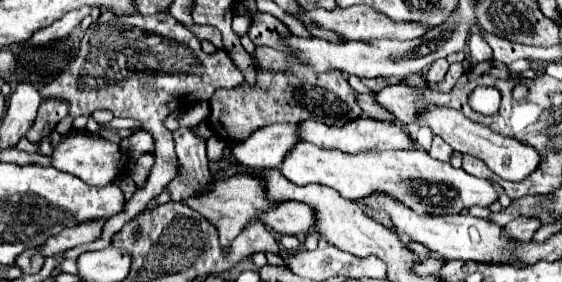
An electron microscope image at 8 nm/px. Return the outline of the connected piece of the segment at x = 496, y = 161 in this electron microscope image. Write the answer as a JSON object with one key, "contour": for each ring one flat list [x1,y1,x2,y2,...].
{"contour":[[431,107,431,109,425,109,421,113,421,117,417,117,417,123,431,127,433,135,439,135,455,151,459,151,463,155,469,153,469,155,485,161,485,165,493,173,497,173,501,179,523,181,527,175,531,175,541,165,539,151,535,147,531,147,529,143,521,143,521,141,517,141,513,137,505,137,505,135,499,135,499,133,493,133,489,127,467,119,459,111,453,111,453,109,447,109,447,107,439,107,439,109]]}

